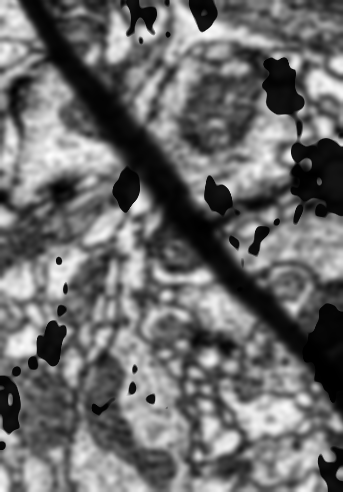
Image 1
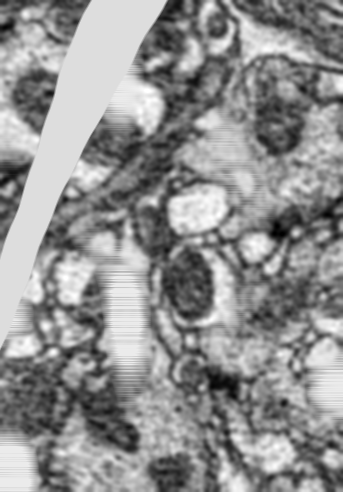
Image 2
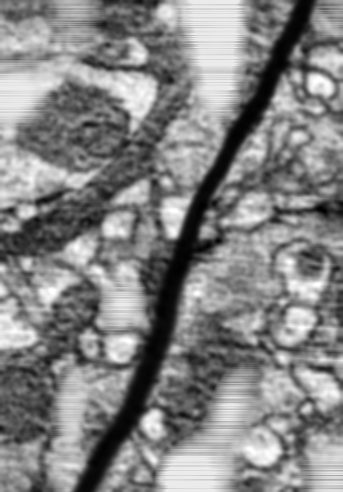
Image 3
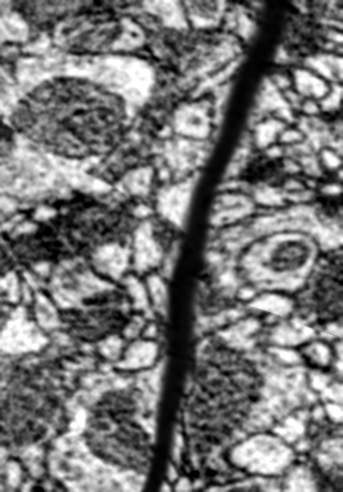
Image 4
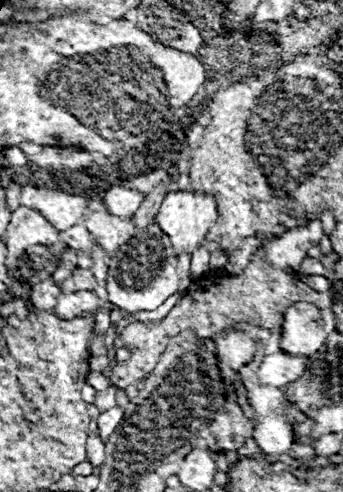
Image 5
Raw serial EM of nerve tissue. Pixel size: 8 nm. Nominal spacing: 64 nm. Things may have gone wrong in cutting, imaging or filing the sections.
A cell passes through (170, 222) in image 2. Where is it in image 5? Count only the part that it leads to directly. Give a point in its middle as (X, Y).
(189, 220)

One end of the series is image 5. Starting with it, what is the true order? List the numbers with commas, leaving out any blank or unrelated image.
5, 3, 4, 1, 2

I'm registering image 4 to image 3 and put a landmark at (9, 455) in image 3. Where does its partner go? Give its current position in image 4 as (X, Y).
(8, 456)

